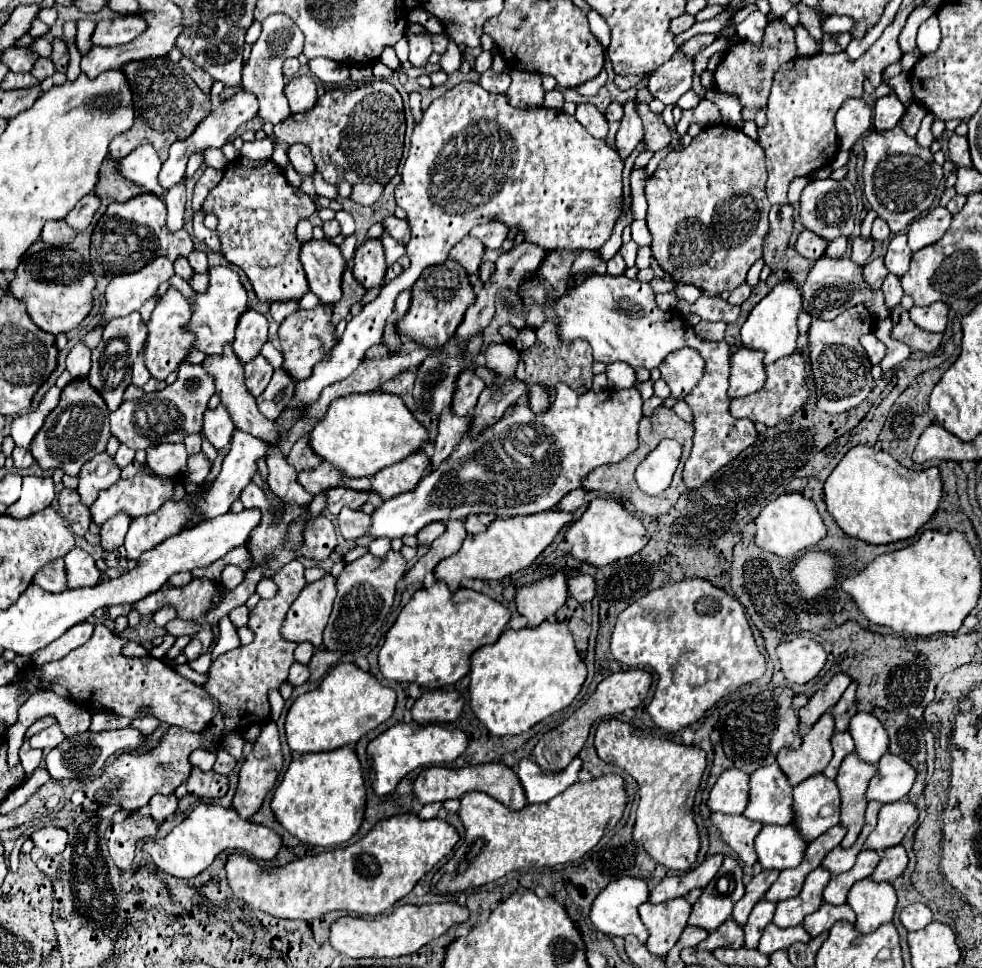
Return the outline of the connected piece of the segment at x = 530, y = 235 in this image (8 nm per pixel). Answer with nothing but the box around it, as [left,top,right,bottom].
[276,81,624,439]

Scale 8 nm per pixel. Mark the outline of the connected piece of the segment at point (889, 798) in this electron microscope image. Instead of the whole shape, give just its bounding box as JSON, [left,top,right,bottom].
[866,753,916,803]

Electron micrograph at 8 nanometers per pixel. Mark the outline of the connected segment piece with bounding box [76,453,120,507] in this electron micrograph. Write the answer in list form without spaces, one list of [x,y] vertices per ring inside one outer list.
[[[100,453],[82,467],[78,479],[80,479],[80,485],[76,491],[80,495],[80,501],[90,507],[96,501],[100,491],[112,487],[120,479],[120,469],[112,457],[108,457],[106,453]]]

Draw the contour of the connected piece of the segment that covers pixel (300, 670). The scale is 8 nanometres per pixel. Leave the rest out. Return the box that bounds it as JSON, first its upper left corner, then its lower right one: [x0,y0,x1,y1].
[288,663,308,687]

